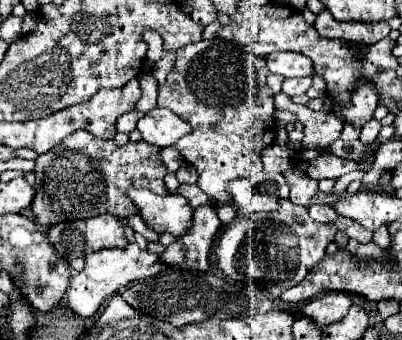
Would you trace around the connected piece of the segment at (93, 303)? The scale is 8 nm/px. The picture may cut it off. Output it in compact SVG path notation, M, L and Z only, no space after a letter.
M130 243L126 249L104 249L86 257L84 271L70 277L70 289L66 293L68 307L80 317L92 317L100 305L104 305L118 289L126 287L132 281L154 277L160 271L166 271L168 265L160 261L158 255L140 249L136 243Z

